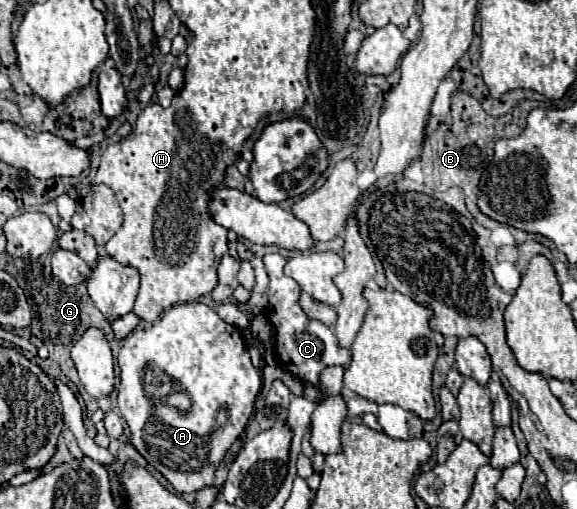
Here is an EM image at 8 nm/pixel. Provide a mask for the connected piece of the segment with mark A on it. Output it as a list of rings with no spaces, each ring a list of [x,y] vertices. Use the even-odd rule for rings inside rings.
[[[201,302],[171,306],[171,308],[169,308],[167,312],[163,312],[161,318],[155,320],[153,324],[141,322],[141,324],[125,338],[125,344],[123,344],[123,348],[121,348],[117,360],[119,360],[119,368],[121,368],[121,386],[119,386],[119,396],[117,396],[117,400],[119,400],[121,416],[125,418],[127,426],[131,428],[131,434],[133,434],[133,436],[131,436],[131,442],[133,442],[133,446],[145,456],[145,460],[147,460],[151,466],[155,466],[155,468],[173,484],[175,490],[179,490],[179,492],[199,492],[203,486],[213,486],[213,484],[215,484],[215,468],[217,468],[219,462],[223,460],[223,456],[225,456],[225,452],[229,450],[229,446],[243,434],[243,430],[245,430],[245,426],[247,426],[247,422],[249,422],[249,418],[251,418],[251,414],[253,414],[253,410],[255,410],[255,398],[257,398],[257,394],[259,394],[259,390],[261,390],[261,372],[251,364],[249,352],[247,352],[247,346],[245,346],[245,342],[243,342],[243,338],[241,338],[239,328],[237,328],[237,326],[231,326],[231,324],[227,324],[227,322],[223,322],[213,308],[209,308],[209,306],[201,304]],[[145,388],[161,388],[159,400],[157,400],[157,402],[151,402],[151,400],[145,396]],[[163,388],[183,390],[183,392],[187,394],[189,402],[191,402],[189,408],[183,410],[183,408],[177,408],[177,406],[169,404],[169,402],[167,402],[167,394],[163,394]]]

